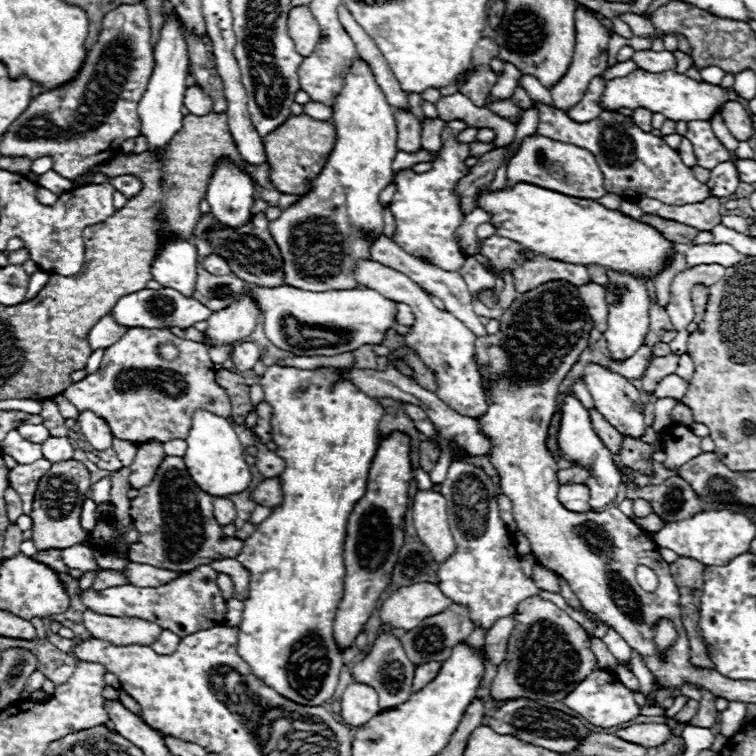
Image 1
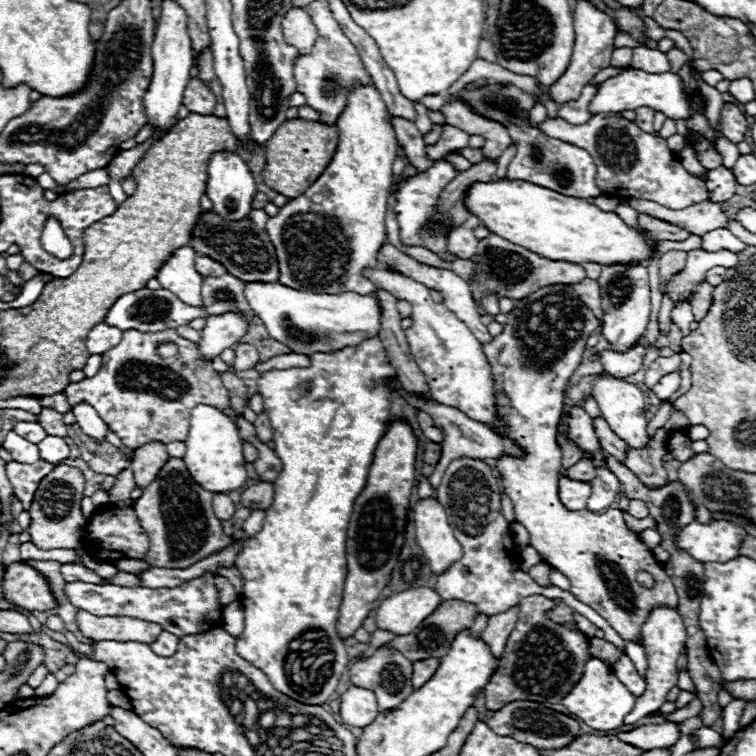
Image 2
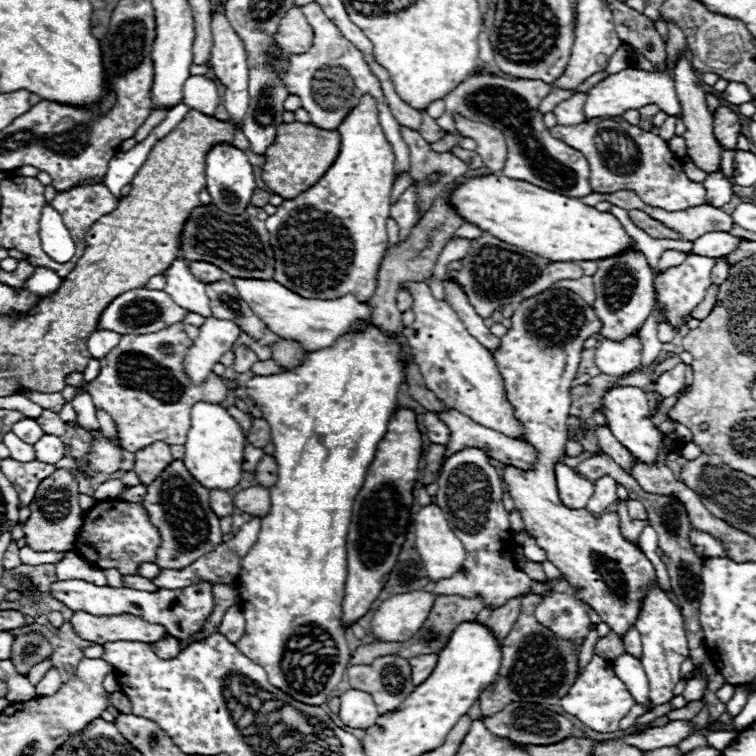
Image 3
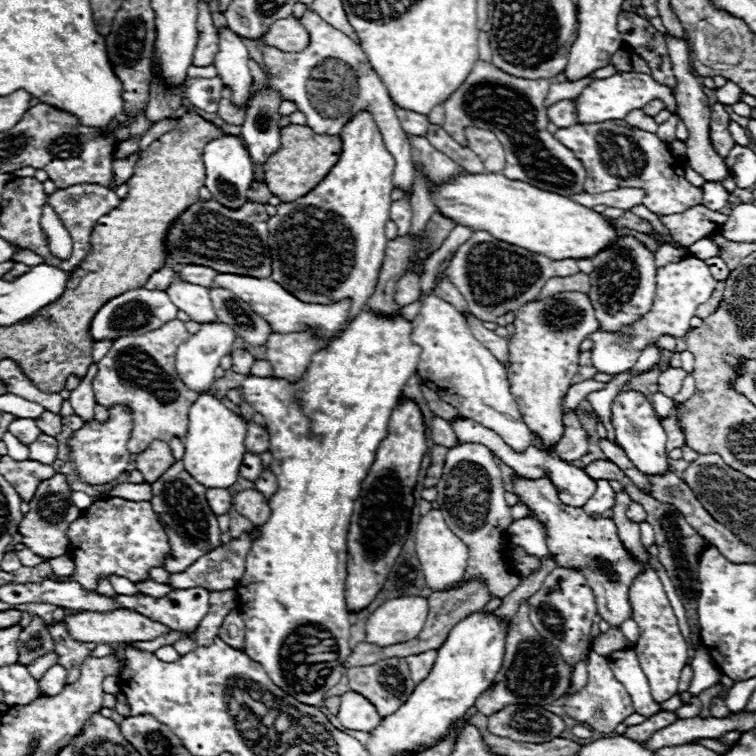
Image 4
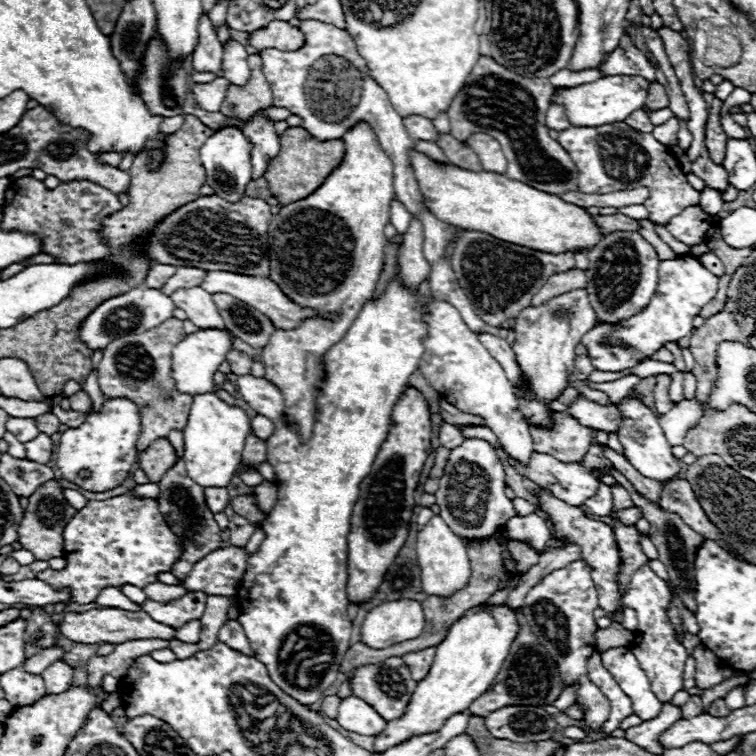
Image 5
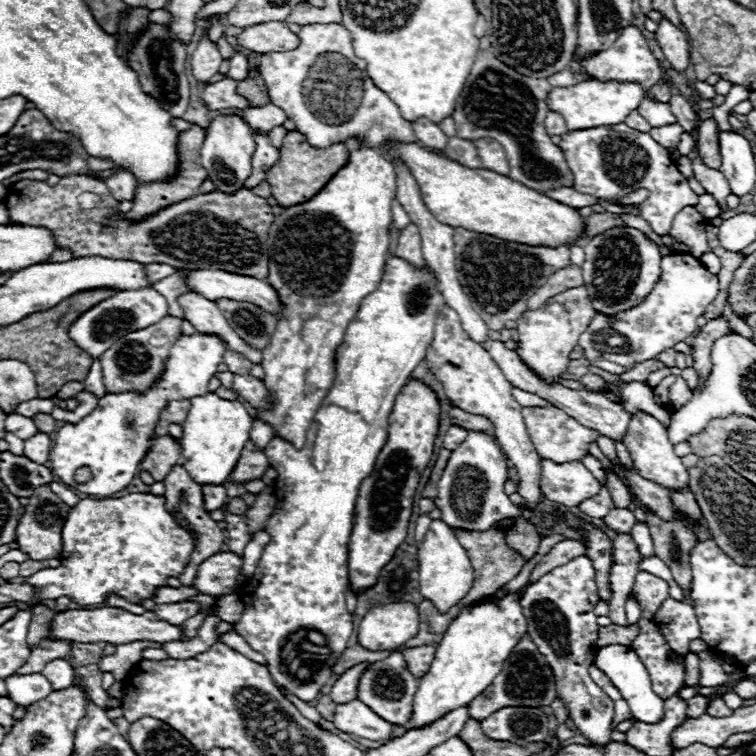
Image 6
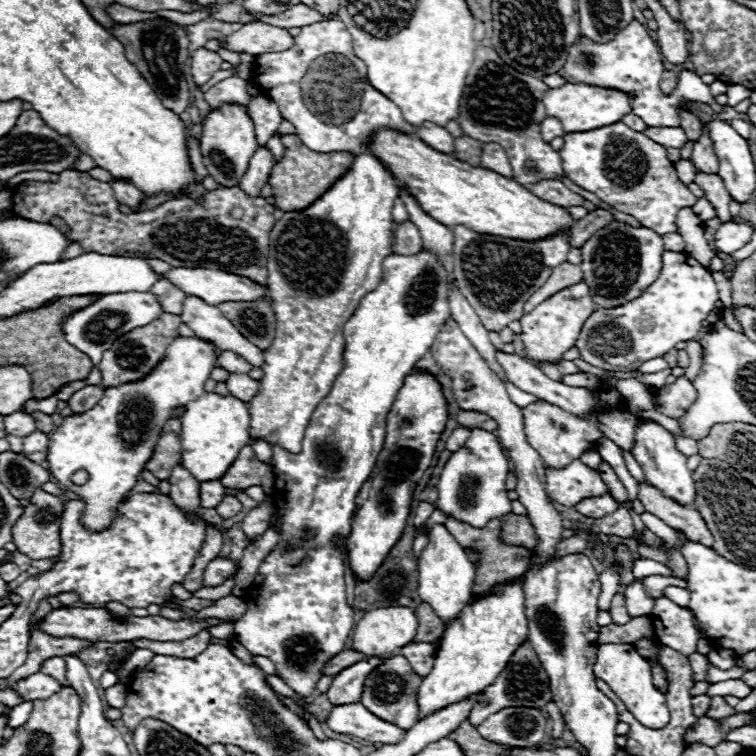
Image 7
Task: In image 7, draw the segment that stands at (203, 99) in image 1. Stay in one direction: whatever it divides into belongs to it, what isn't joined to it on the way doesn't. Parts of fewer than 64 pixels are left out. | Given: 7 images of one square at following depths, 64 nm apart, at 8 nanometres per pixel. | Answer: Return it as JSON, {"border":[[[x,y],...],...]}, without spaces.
{"border":[[[232,76],[226,78],[222,82],[218,82],[216,86],[212,86],[208,92],[204,92],[204,100],[216,108],[224,102],[240,102],[240,104],[248,104],[248,80]]]}

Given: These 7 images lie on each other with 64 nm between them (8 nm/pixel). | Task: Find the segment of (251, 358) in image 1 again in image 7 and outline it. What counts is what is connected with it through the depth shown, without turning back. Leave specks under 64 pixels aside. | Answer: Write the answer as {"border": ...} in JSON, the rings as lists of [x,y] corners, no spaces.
{"border":[[[222,352],[218,358],[218,366],[222,366],[228,372],[248,372],[252,368],[244,358],[240,358],[234,352]]]}

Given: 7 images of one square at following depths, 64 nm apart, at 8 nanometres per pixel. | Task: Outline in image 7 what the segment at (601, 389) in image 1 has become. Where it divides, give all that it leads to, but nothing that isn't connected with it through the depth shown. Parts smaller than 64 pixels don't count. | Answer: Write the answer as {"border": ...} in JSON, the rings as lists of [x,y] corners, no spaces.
{"border":[[[638,424],[636,426],[636,446],[632,450],[634,458],[642,466],[648,482],[658,488],[666,498],[678,502],[680,506],[694,506],[696,500],[696,484],[692,480],[692,472],[686,466],[686,456],[676,450],[676,438],[662,428],[660,424]]]}

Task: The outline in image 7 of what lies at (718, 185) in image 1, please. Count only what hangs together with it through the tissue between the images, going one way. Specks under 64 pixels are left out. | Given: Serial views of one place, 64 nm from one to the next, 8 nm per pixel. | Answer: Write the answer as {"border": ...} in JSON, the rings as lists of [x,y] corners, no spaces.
{"border":[[[700,198],[700,200],[692,206],[692,212],[696,212],[696,216],[700,216],[704,222],[716,216],[716,212],[714,212],[712,204],[710,204],[706,198]]]}

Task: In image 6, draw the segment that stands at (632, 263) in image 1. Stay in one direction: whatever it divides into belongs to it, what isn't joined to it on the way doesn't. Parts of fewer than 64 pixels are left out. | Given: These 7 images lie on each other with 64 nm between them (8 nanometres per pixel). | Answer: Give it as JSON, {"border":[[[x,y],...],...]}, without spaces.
{"border":[[[420,142],[394,144],[386,156],[390,156],[390,160],[402,160],[408,166],[426,208],[432,212],[432,216],[436,216],[436,220],[452,228],[472,228],[476,232],[500,236],[502,240],[516,240],[520,244],[536,246],[572,244],[582,234],[582,216],[576,212],[576,208],[564,206],[516,180],[510,180],[508,176],[484,168],[474,170],[462,166],[444,154],[426,150],[420,146]]]}

